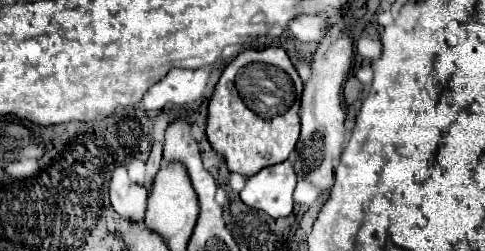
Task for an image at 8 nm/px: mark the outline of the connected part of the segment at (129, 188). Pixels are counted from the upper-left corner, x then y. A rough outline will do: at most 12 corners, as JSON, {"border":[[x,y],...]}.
{"border":[[126,167],[110,181],[110,201],[122,219],[140,223],[146,187]]}

